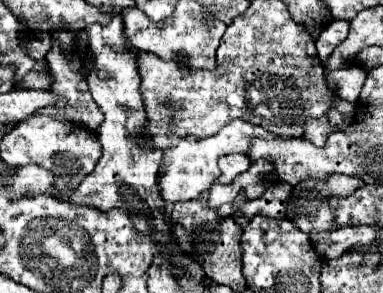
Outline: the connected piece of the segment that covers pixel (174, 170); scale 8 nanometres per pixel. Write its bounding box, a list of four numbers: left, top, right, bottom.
[160,119,278,203]

